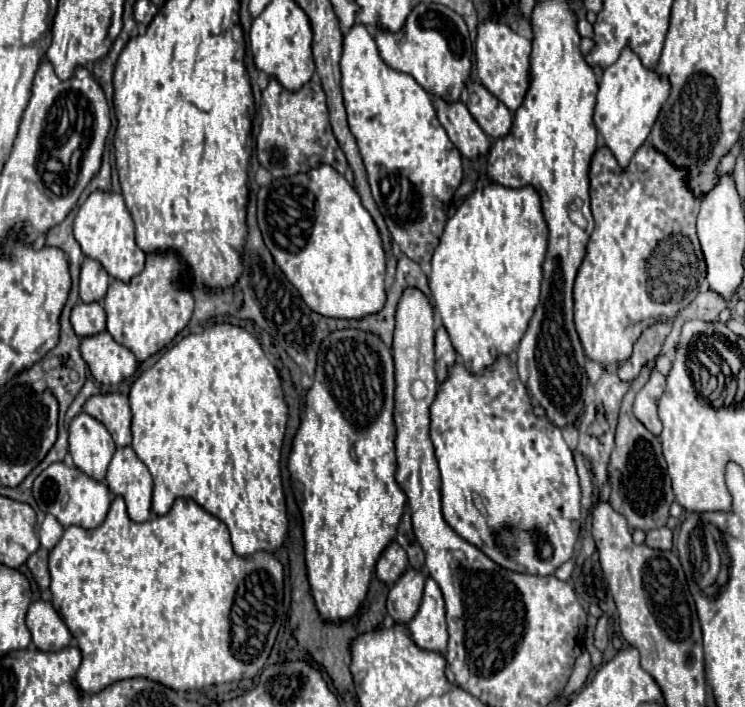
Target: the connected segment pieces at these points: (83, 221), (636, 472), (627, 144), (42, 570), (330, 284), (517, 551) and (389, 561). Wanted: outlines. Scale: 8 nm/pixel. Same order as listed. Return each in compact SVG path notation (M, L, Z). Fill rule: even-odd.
M94 191L78 209L74 219L74 237L80 243L84 255L100 261L110 277L130 281L144 269L144 251L134 241L134 221L124 205L124 197L112 191Z
M642 369L642 373L632 381L630 391L624 395L618 429L616 429L616 449L612 451L608 475L612 483L610 503L612 507L628 519L628 527L650 531L656 527L664 527L668 519L670 505L674 501L674 491L670 485L670 477L666 473L666 461L662 457L662 445L656 435L652 435L632 413L632 401L636 393L644 387L650 373Z
M624 47L620 59L604 69L594 111L594 123L604 139L604 145L610 147L612 153L616 155L620 167L626 167L636 149L644 145L668 95L670 95L668 79L652 69L646 69L640 57L630 47Z
M40 547L36 553L32 553L32 555L28 557L28 567L30 567L30 571L32 571L32 575L34 575L34 579L36 579L38 587L40 587L40 591L48 589L48 585L50 585L50 573L48 573L48 553L50 553L48 549Z
M322 163L306 173L276 179L258 191L258 225L266 247L284 271L288 281L300 291L306 305L326 317L360 319L376 313L386 301L386 257L382 239L370 213L362 207L356 189L330 165Z
M496 355L494 363L490 367L486 367L480 375L472 375L462 363L454 363L452 367L448 367L448 375L442 383L438 383L438 393L436 393L436 399L430 407L430 439L434 445L434 455L438 461L440 481L442 481L442 489L440 489L440 493L442 493L442 515L444 515L446 523L462 539L476 545L480 551L484 551L500 567L510 569L510 571L518 571L518 573L528 573L528 575L552 575L562 563L566 563L572 557L574 545L578 541L578 535L580 535L584 521L581 509L582 491L578 485L578 475L576 475L572 451L566 445L566 441L562 439L562 431L556 425L552 425L552 421L546 415L544 417L534 415L528 391L526 391L524 383L520 383L516 365L512 365L508 355Z
M392 541L384 551L382 555L378 557L376 561L376 577L384 583L394 583L404 571L408 569L408 557L406 557L406 551L396 543Z

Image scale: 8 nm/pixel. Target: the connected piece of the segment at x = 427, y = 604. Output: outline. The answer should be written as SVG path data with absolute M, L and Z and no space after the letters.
M428 577L424 587L424 597L420 601L420 609L414 619L408 623L412 639L416 645L428 651L446 651L448 631L446 631L446 609L444 597L438 583Z

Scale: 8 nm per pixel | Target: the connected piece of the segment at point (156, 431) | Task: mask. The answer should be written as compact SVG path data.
M212 323L206 327L202 333L190 333L186 335L180 343L170 347L150 369L146 369L140 377L134 379L132 393L128 393L130 399L130 409L132 409L132 449L140 457L140 461L148 467L154 479L154 497L152 497L152 511L156 515L166 515L168 509L172 507L174 499L178 497L190 497L194 499L200 507L204 507L208 513L212 513L216 519L228 525L228 531L232 535L232 545L234 551L242 557L248 557L256 551L276 551L286 537L288 521L286 521L286 505L284 505L284 491L282 479L280 479L280 447L282 447L282 437L286 429L286 417L288 417L288 407L284 401L282 393L282 383L278 377L278 371L274 365L266 359L258 339L250 335L246 329L230 323Z

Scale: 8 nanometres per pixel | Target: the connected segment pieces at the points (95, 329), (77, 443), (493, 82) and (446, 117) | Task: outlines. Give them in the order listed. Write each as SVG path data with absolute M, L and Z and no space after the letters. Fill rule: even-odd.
M78 301L72 309L70 323L78 337L96 335L106 329L106 313L98 301L92 301L92 303Z
M78 413L68 427L68 443L74 465L88 477L104 481L110 459L116 451L108 429L88 413Z
M482 21L478 25L478 37L476 37L476 71L482 81L482 85L494 93L510 111L516 111L530 85L530 51L532 43L514 33L504 23L494 21Z
M434 97L434 107L450 141L460 149L464 157L474 159L490 149L490 139L474 121L474 117L462 101L448 103L440 97Z

